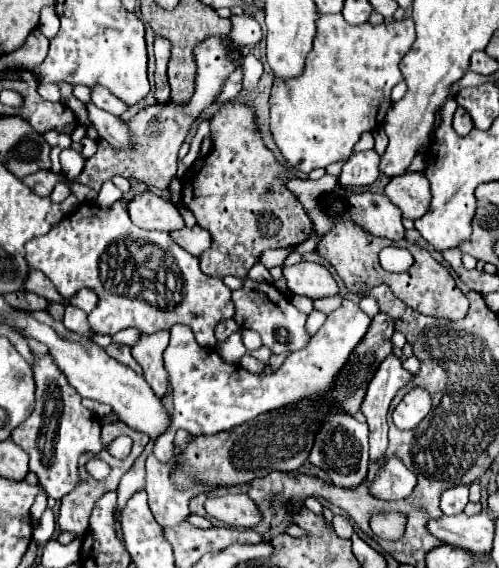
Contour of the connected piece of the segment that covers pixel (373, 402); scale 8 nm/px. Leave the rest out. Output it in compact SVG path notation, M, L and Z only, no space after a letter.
M394 354L386 356L386 360L380 364L376 374L372 376L364 402L360 410L364 412L368 426L370 426L370 462L378 462L382 454L386 452L388 446L388 422L386 422L386 412L400 388L410 384L414 374L410 374L404 366L402 360Z

